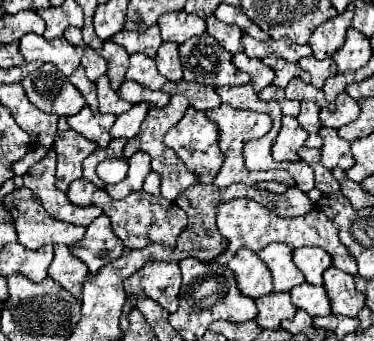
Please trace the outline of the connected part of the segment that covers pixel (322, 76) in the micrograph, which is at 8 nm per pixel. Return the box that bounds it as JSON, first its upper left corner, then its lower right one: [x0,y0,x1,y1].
[299,55,337,89]

